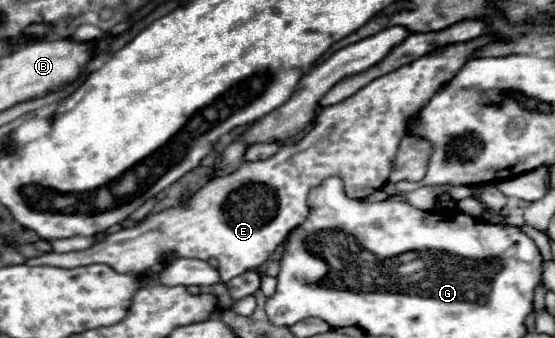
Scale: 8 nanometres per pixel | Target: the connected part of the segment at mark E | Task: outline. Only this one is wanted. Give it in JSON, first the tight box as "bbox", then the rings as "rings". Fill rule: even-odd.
{"bbox":[27,34,497,282],"rings":[[[483,34],[469,42],[449,44],[381,78],[375,78],[369,86],[363,86],[357,94],[353,94],[353,98],[345,98],[345,102],[339,102],[337,106],[321,108],[315,126],[297,144],[283,144],[269,160],[241,162],[231,174],[211,178],[191,196],[185,208],[177,206],[151,214],[133,228],[109,234],[103,242],[93,244],[83,252],[49,252],[27,260],[27,264],[47,264],[59,268],[107,264],[123,274],[141,274],[153,270],[159,264],[161,254],[175,252],[185,258],[215,258],[219,262],[223,282],[229,282],[247,270],[255,270],[269,260],[291,230],[305,222],[309,216],[309,190],[319,186],[325,178],[341,178],[349,198],[365,198],[383,188],[393,168],[397,146],[407,134],[405,118],[409,118],[409,114],[417,114],[417,110],[433,98],[433,90],[437,90],[441,82],[449,82],[449,78],[453,78],[453,74],[457,74],[469,58],[473,58],[477,48],[487,46],[493,40],[497,40],[495,34]]]}

